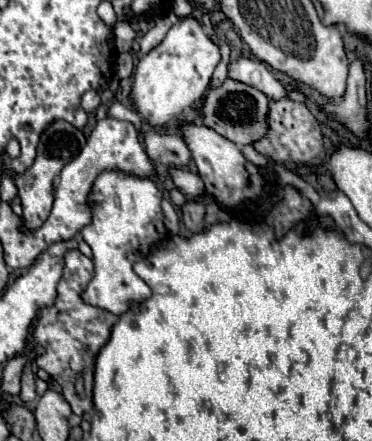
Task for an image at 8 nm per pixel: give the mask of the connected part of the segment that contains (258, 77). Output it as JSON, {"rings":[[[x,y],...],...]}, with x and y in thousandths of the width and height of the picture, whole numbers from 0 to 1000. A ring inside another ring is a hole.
{"rings":[[[640,132],[613,145],[613,177],[629,177],[640,186],[656,186],[699,209],[710,209],[726,227],[758,227],[774,222],[774,200],[737,177],[737,168],[720,159],[720,150],[683,132]]]}

